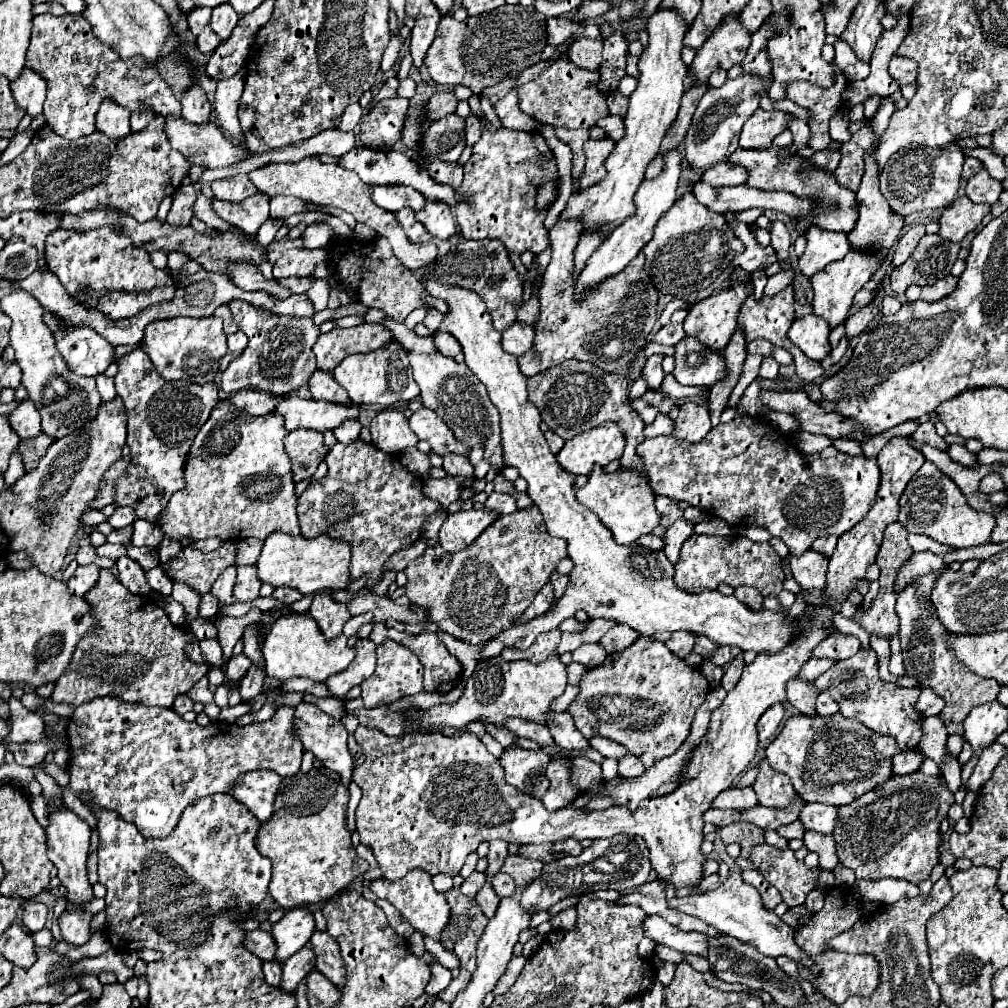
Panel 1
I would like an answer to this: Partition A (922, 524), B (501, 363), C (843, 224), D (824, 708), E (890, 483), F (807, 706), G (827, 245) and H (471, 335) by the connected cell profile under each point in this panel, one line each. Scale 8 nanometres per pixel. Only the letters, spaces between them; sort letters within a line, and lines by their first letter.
A
B H
C
D
E
F
G

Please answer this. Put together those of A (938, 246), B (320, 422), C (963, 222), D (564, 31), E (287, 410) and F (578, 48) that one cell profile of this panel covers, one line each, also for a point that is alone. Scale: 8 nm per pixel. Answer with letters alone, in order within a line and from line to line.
A
B E
C
D
F

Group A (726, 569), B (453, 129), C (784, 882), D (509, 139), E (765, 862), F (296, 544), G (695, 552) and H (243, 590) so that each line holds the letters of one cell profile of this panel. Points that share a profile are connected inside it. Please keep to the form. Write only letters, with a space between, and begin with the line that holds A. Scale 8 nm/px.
A G
B
C E
D
F
H

